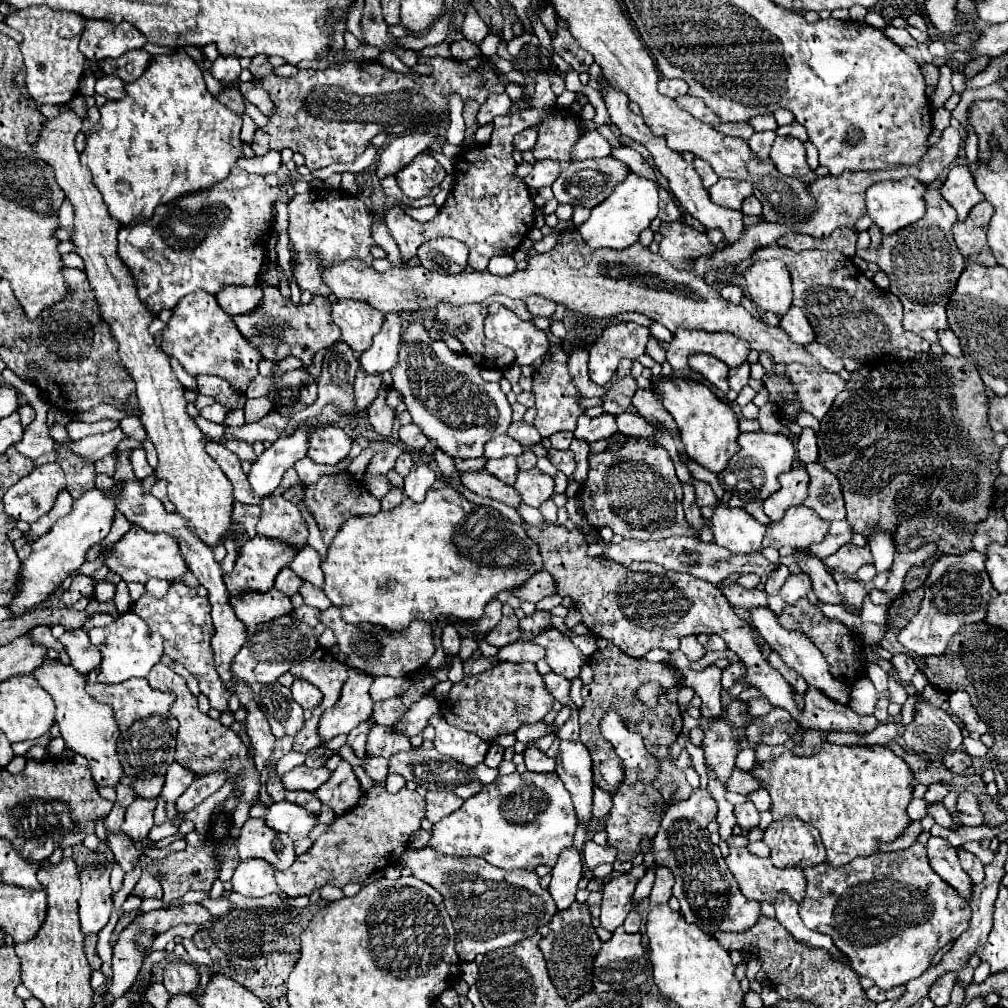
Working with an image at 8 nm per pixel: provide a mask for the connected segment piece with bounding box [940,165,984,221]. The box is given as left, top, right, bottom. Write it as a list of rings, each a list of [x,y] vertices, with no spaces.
[[[958,165],[958,167],[950,169],[940,193],[956,209],[960,221],[964,221],[968,217],[968,213],[974,205],[984,201],[984,195],[976,189],[974,177],[966,165]]]

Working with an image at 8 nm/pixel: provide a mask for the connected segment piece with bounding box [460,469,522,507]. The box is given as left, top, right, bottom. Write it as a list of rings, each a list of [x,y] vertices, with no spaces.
[[[486,469],[460,473],[460,479],[462,479],[462,485],[466,485],[470,491],[474,491],[482,497],[496,499],[496,501],[506,503],[510,507],[518,507],[522,503],[520,495],[514,487],[502,483],[500,479],[494,479],[494,475],[490,475]]]

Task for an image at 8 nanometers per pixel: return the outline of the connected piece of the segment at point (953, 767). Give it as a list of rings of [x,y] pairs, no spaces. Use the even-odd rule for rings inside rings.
[[[954,751],[950,755],[944,755],[944,765],[946,769],[950,769],[956,775],[962,775],[970,765],[972,765],[972,757],[966,751]]]

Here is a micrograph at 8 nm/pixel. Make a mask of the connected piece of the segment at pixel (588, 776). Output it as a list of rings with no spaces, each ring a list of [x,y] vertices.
[[[562,741],[556,759],[558,759],[556,773],[562,779],[566,791],[572,795],[576,819],[588,829],[592,823],[592,787],[594,787],[590,753],[582,743]]]

